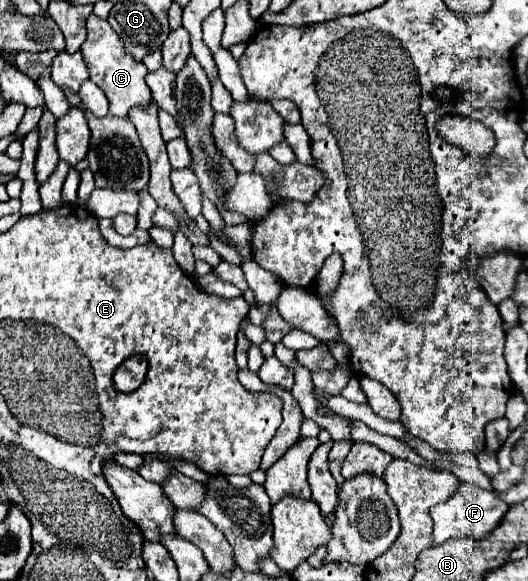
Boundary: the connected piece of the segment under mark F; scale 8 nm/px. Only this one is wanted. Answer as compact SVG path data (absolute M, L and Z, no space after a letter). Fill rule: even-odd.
M460 483L456 493L430 509L430 517L434 521L432 541L434 545L444 543L450 537L486 537L492 529L496 529L508 511L508 505L500 501L492 491L484 491L472 483Z

